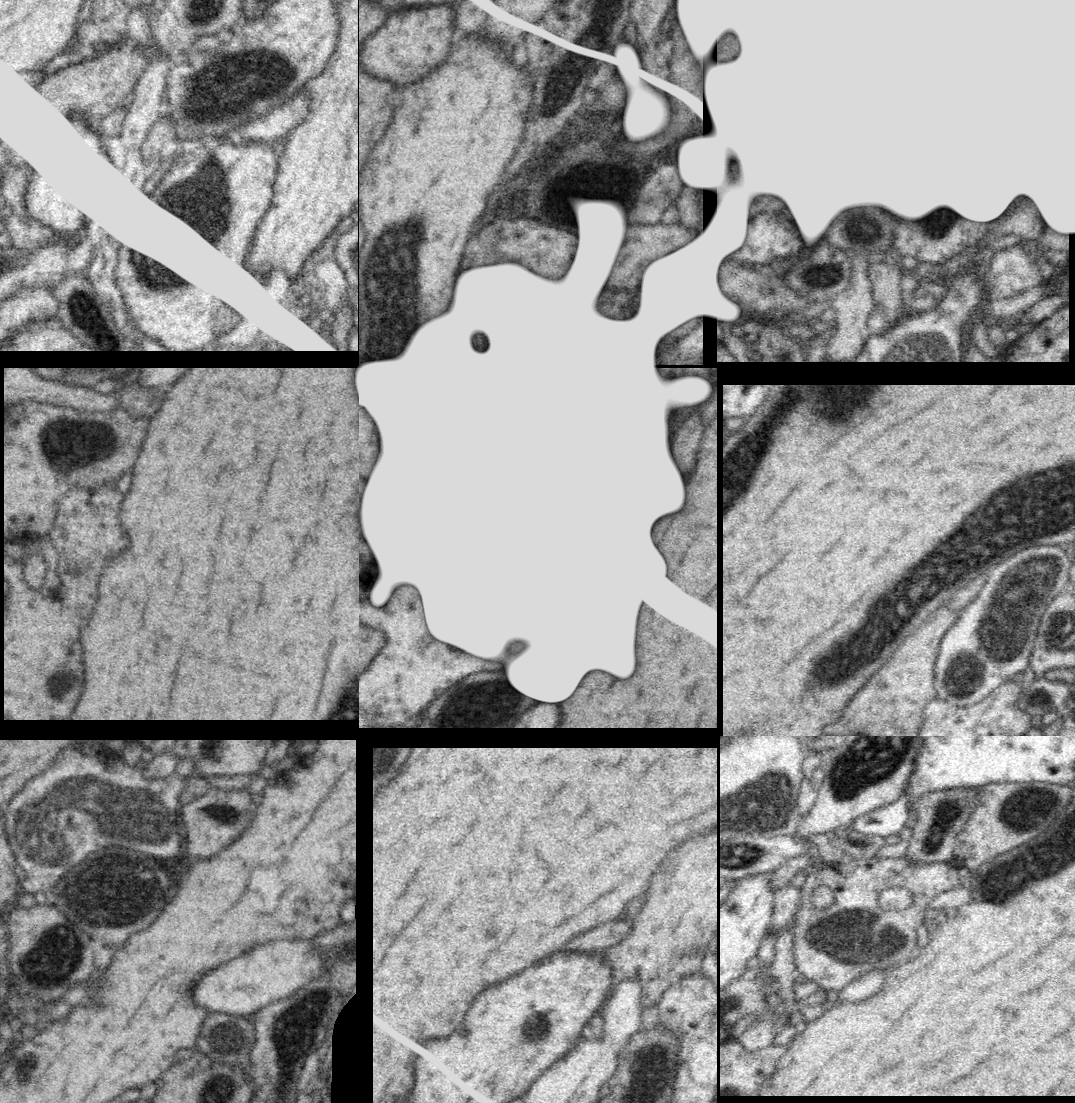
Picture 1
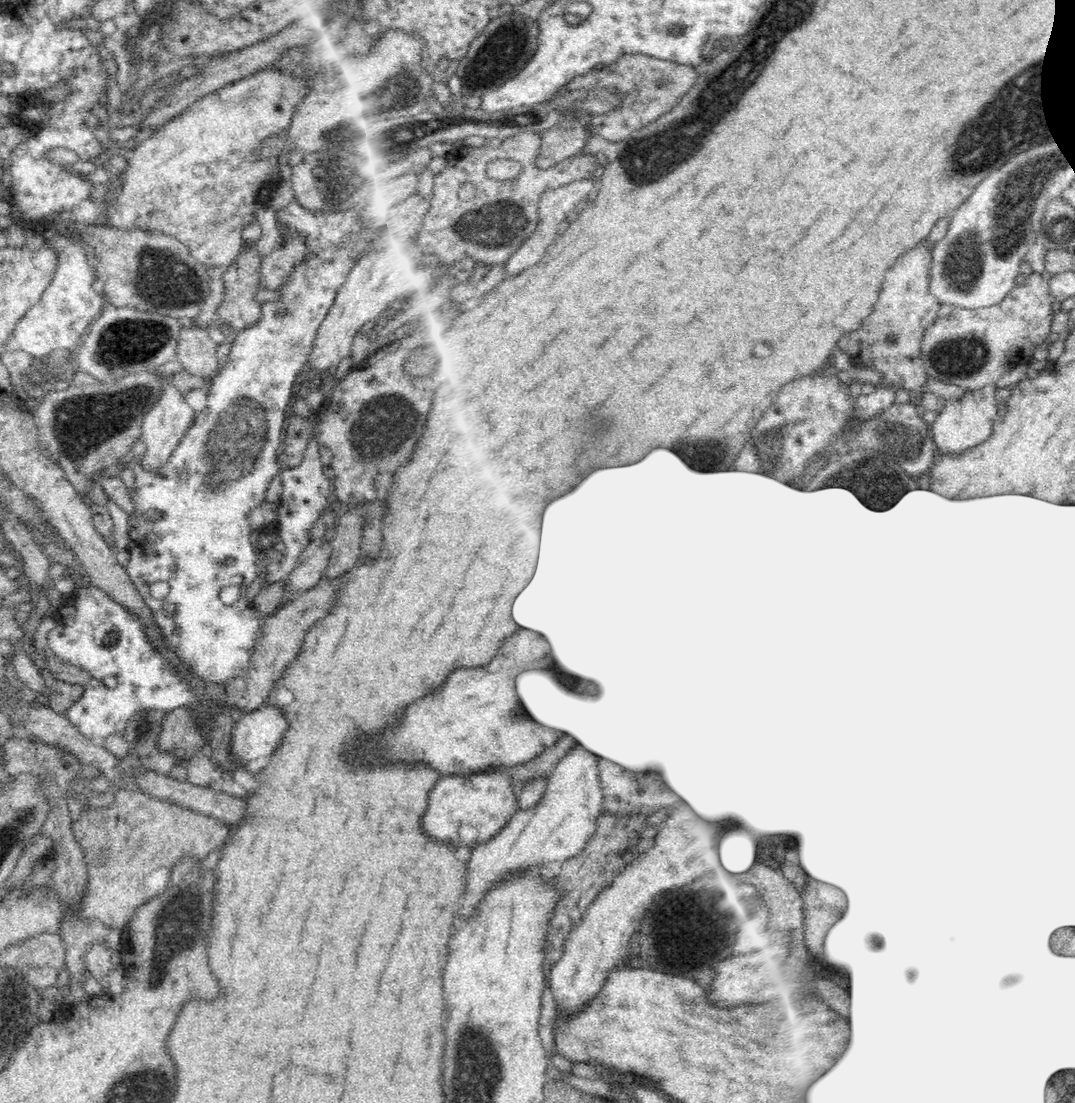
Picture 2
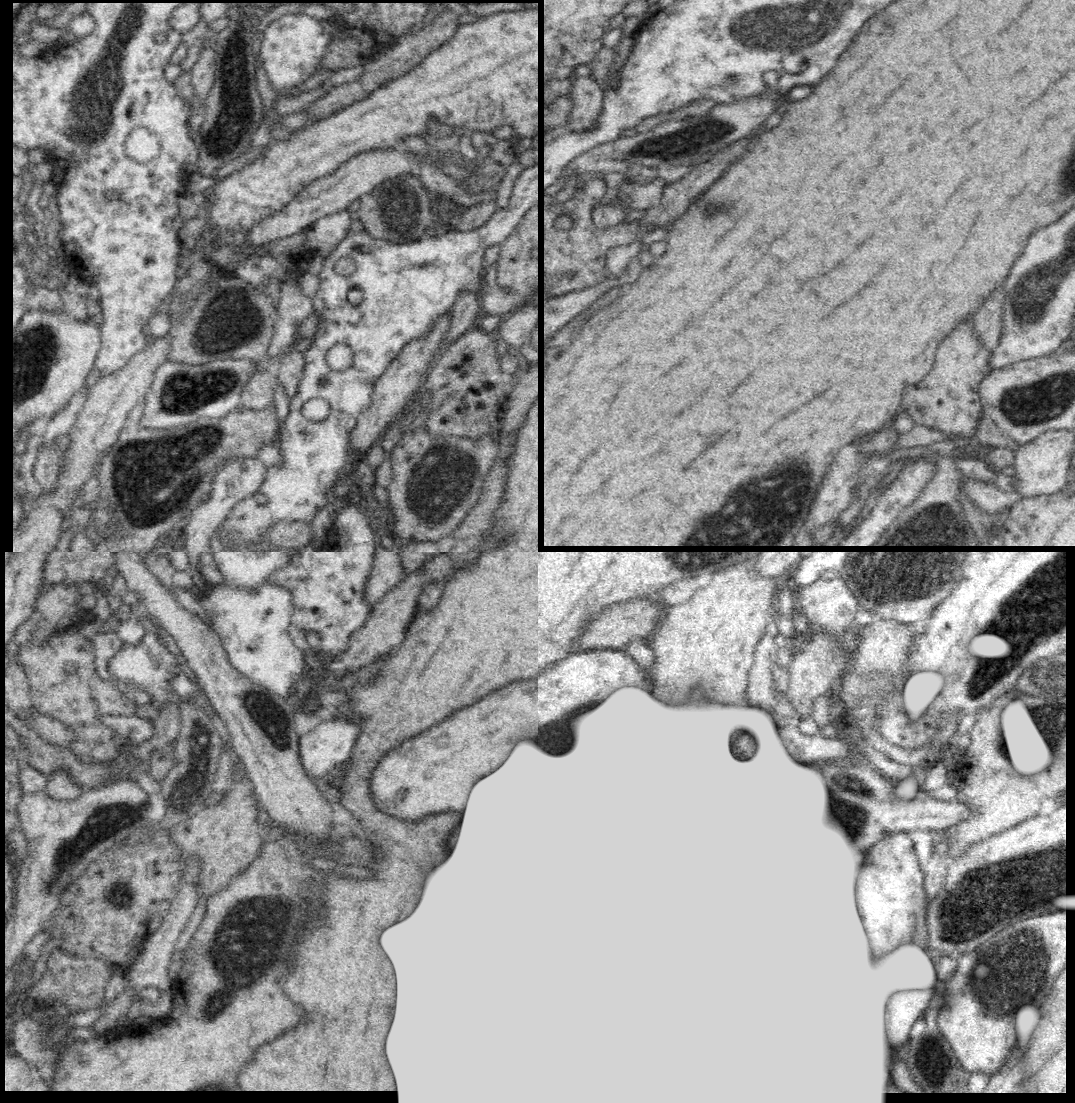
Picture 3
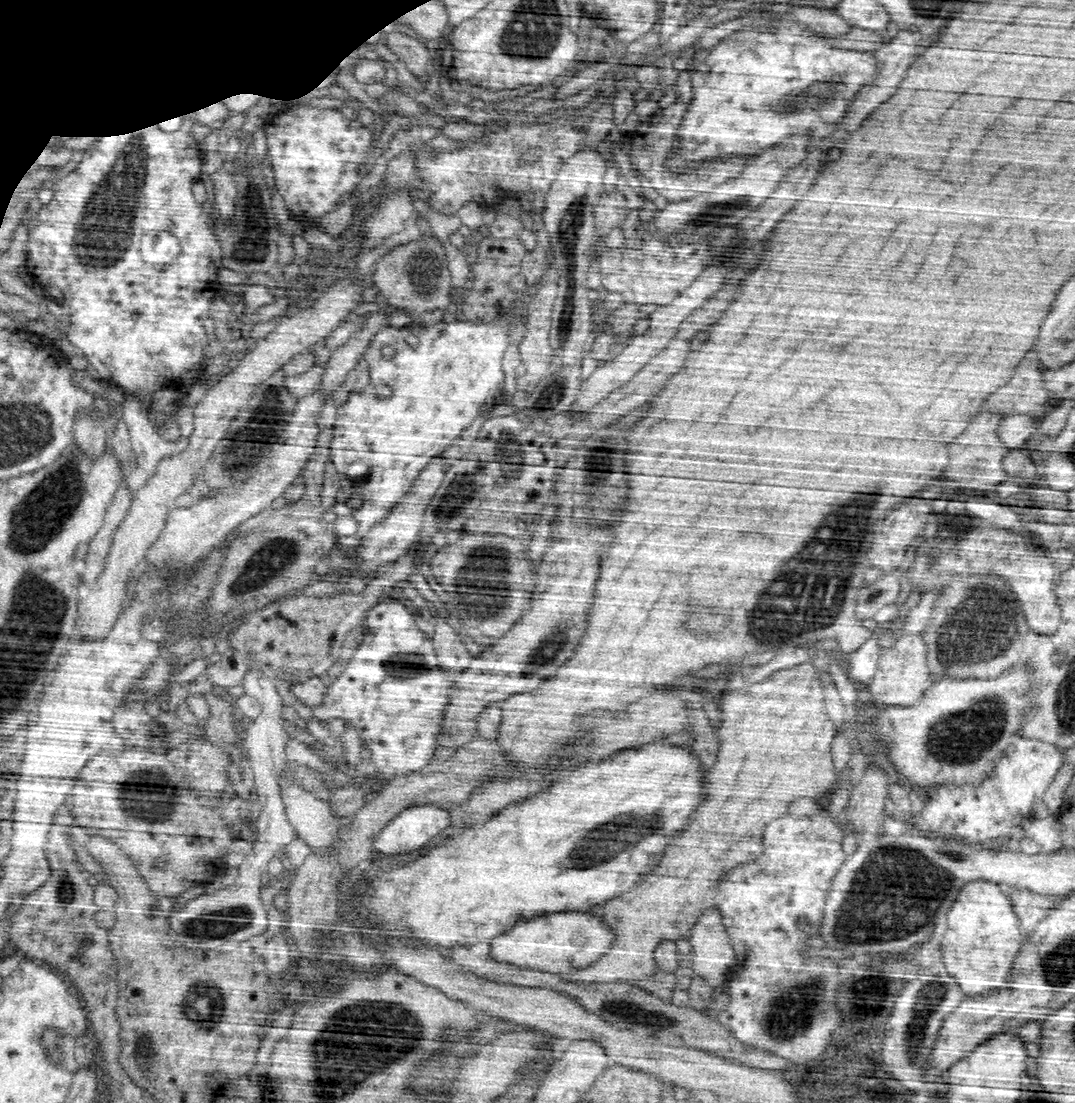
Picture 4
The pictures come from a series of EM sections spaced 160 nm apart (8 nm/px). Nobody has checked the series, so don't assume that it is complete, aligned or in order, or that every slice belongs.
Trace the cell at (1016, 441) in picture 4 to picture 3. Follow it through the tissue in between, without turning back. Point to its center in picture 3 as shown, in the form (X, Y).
(1063, 263)

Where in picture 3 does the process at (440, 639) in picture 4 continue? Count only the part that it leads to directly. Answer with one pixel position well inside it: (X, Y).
(386, 572)

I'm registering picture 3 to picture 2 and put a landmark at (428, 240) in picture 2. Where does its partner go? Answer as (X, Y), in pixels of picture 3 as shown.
(500, 301)

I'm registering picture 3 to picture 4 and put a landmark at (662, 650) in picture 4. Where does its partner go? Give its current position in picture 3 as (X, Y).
(591, 565)

